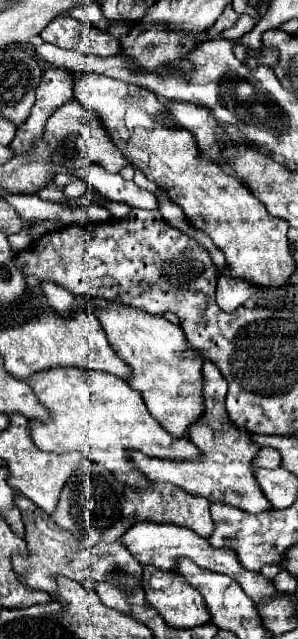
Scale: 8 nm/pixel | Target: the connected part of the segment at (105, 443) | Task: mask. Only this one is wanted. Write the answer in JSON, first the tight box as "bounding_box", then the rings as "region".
{"bounding_box":[26,370,202,490],"region":[[[48,370],[46,374],[38,374],[38,378],[28,378],[26,380],[34,394],[38,396],[38,400],[50,410],[52,414],[52,422],[44,424],[44,422],[30,422],[32,426],[32,438],[34,444],[40,450],[46,452],[56,452],[56,454],[64,454],[64,452],[82,452],[82,456],[98,462],[100,466],[104,466],[106,470],[110,470],[114,474],[114,478],[120,484],[128,484],[132,488],[144,490],[150,480],[132,464],[130,452],[142,452],[148,458],[158,458],[158,460],[198,460],[202,456],[200,448],[196,448],[192,442],[182,442],[182,438],[174,438],[170,436],[162,424],[148,412],[144,398],[138,390],[132,390],[126,382],[122,382],[120,378],[114,378],[112,374],[106,372],[90,372],[90,370]]]}

